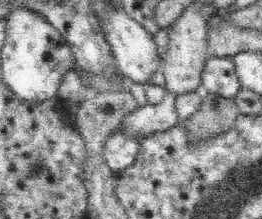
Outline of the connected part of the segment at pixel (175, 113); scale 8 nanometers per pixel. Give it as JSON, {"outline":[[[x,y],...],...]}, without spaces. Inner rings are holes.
{"outline":[[[166,90],[164,100],[156,106],[142,106],[130,114],[124,125],[132,133],[140,132],[150,135],[154,132],[166,132],[174,130],[184,122],[178,110],[178,95]]]}

